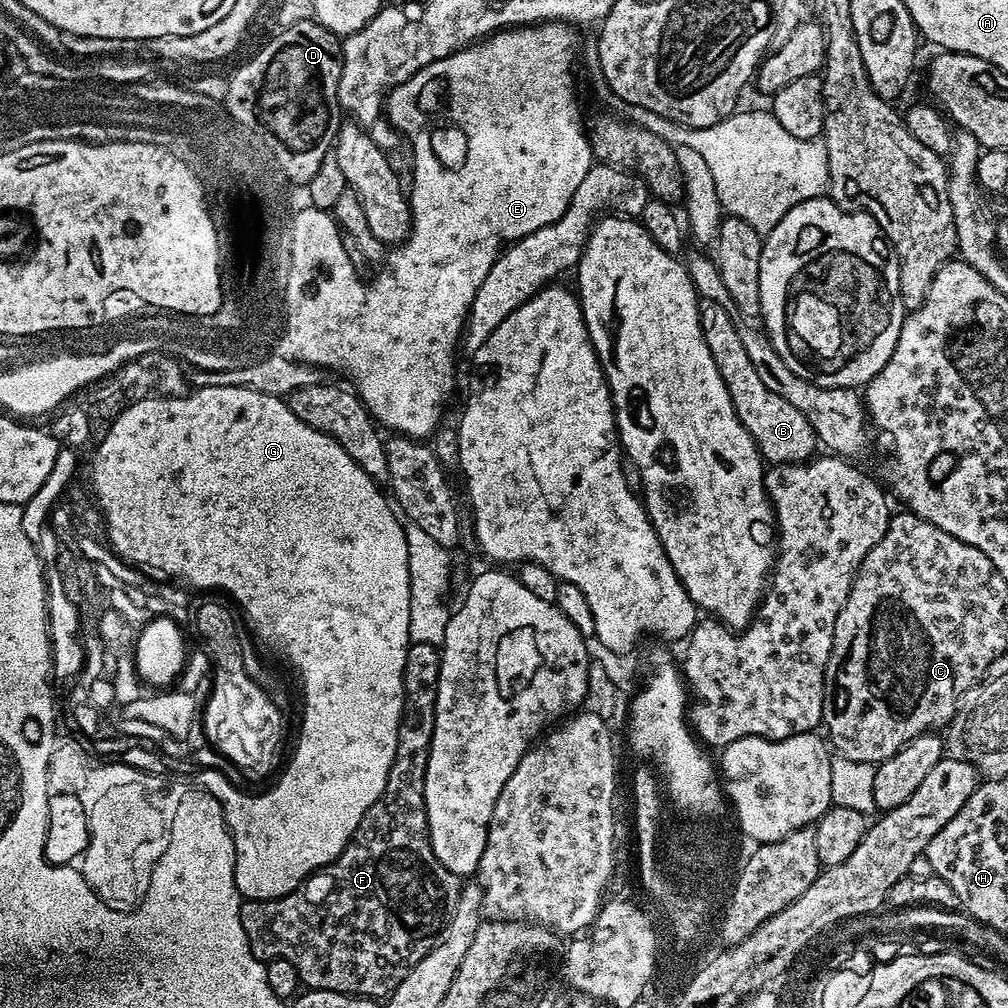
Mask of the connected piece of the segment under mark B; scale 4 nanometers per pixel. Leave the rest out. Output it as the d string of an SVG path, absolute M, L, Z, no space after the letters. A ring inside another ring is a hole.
M701 299L698 303L698 318L704 327L706 346L710 346L710 358L714 358L718 374L722 374L722 382L730 394L736 416L756 443L761 457L772 466L803 464L813 459L818 452L818 439L813 426L797 407L790 406L789 402L774 394L758 378L757 371L738 338L738 324L734 316L716 302Z

